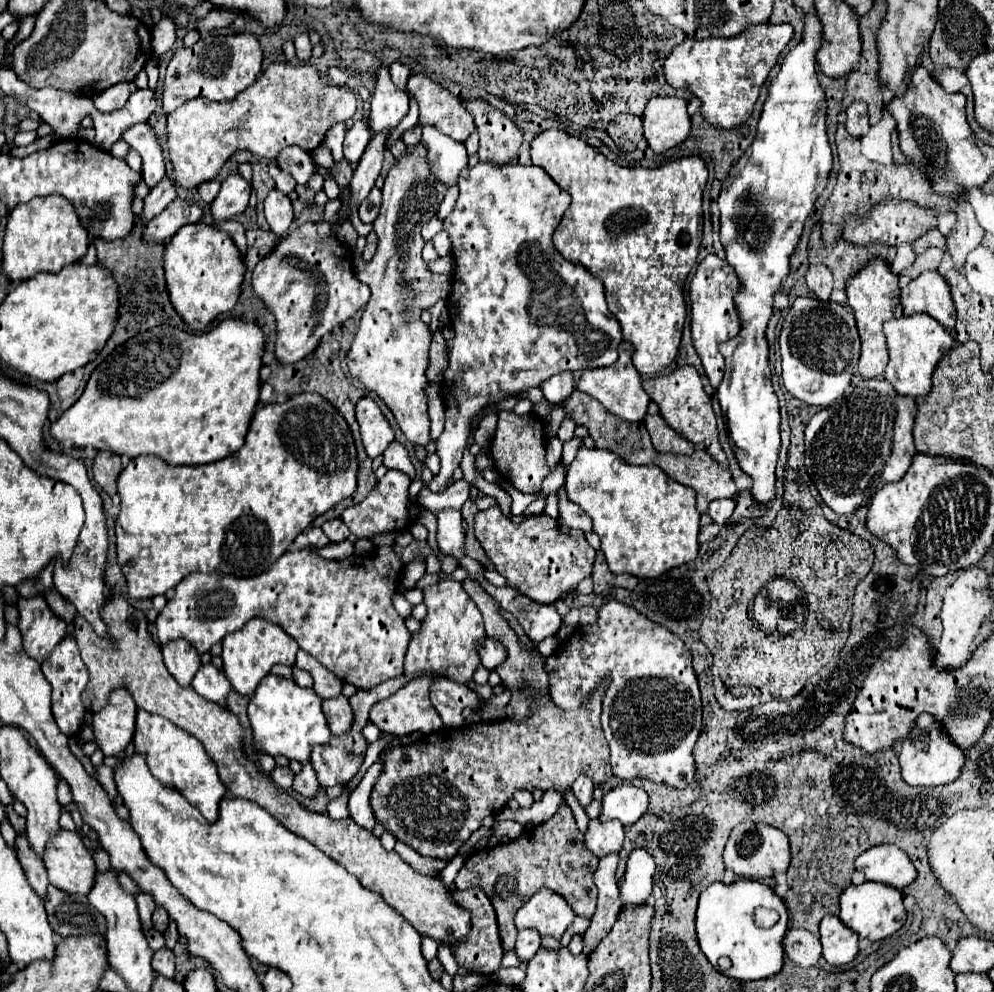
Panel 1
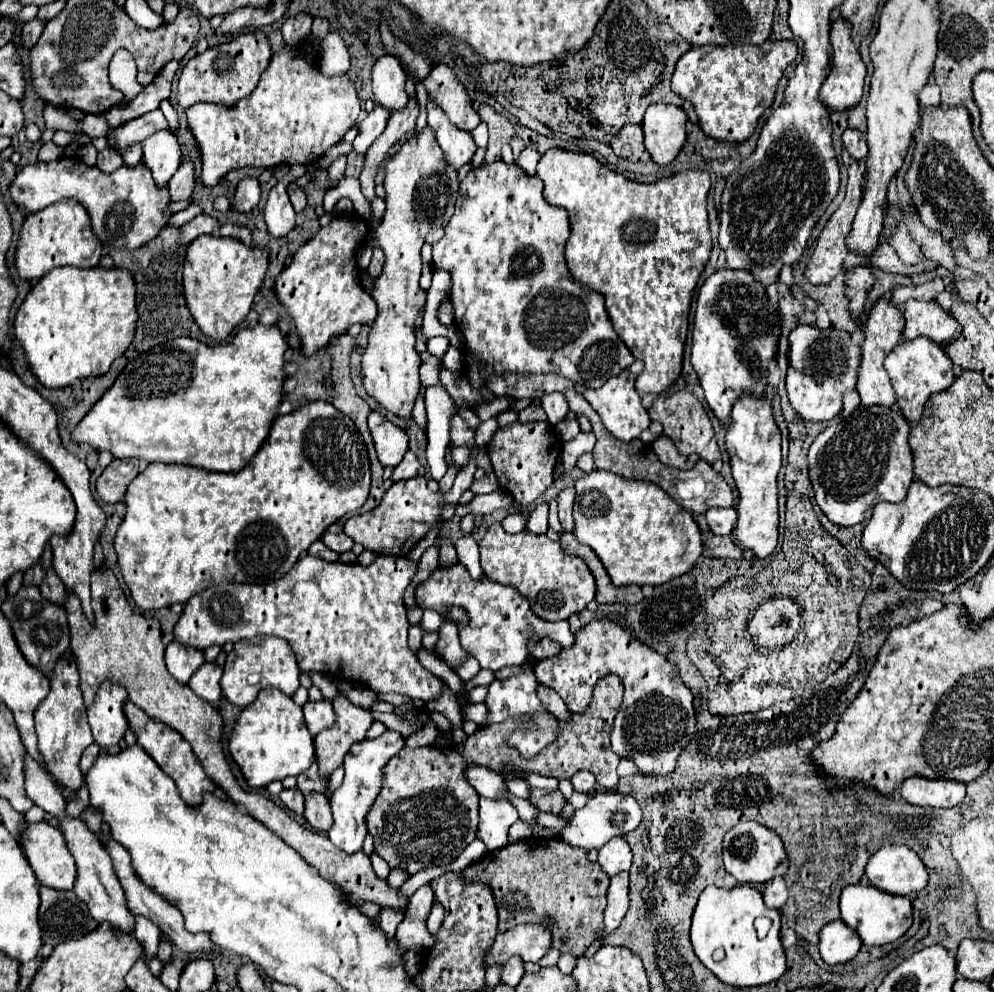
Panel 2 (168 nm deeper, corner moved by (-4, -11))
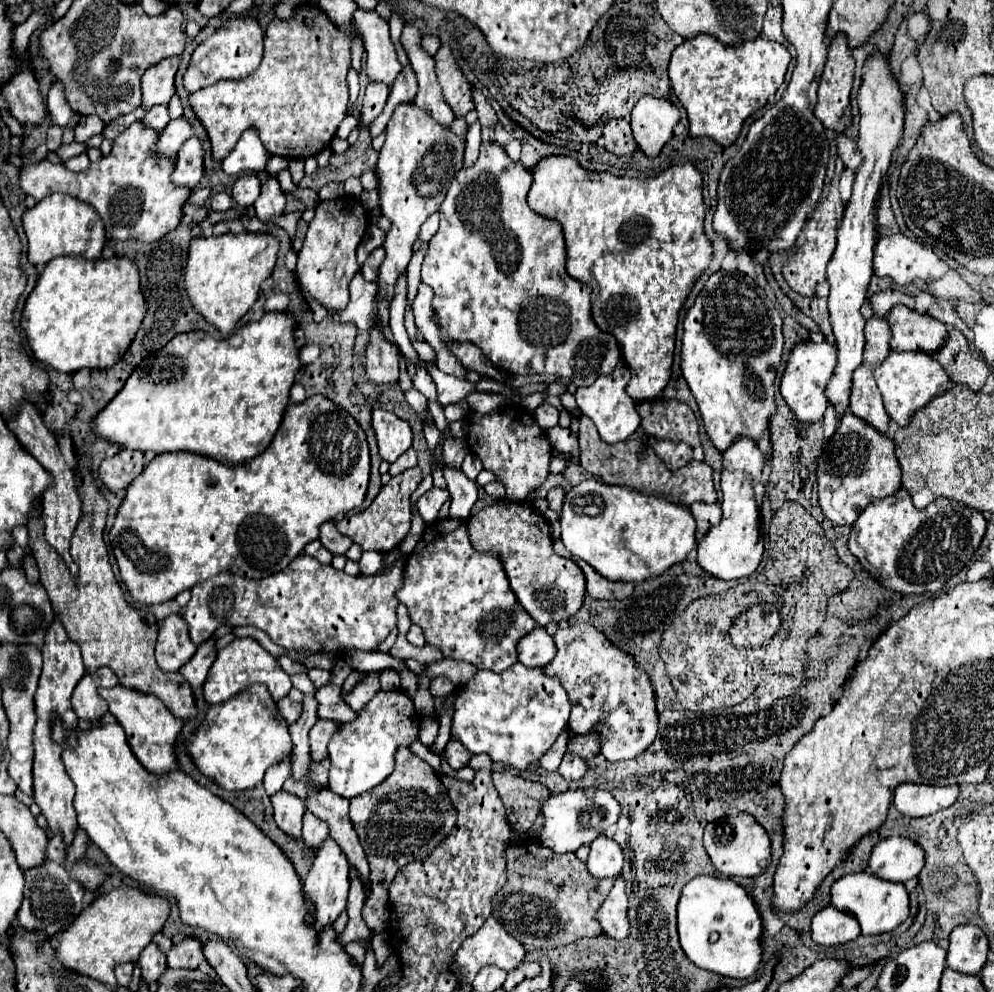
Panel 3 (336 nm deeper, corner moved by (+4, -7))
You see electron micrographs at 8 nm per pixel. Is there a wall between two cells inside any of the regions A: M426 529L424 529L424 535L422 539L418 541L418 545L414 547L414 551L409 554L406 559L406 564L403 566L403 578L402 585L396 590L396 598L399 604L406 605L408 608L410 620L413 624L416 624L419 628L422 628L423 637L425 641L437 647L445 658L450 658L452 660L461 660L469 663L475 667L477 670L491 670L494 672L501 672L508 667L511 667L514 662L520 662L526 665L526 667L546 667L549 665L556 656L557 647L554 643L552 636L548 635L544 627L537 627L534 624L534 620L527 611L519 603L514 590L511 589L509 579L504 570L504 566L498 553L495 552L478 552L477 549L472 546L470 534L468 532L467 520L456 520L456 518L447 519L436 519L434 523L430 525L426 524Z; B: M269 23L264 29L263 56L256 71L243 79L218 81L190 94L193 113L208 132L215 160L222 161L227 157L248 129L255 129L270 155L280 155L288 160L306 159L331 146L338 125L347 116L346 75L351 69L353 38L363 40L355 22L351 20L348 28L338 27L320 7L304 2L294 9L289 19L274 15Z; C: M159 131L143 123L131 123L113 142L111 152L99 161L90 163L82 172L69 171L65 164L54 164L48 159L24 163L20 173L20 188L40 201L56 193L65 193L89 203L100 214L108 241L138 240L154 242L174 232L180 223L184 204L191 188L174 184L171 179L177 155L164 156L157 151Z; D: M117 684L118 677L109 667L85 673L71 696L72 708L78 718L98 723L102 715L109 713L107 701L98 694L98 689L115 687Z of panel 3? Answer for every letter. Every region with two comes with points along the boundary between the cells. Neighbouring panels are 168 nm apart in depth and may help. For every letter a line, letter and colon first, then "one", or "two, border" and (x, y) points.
A: two, border (536, 627), (534, 626), (515, 644), (518, 661)
B: one
C: one
D: one

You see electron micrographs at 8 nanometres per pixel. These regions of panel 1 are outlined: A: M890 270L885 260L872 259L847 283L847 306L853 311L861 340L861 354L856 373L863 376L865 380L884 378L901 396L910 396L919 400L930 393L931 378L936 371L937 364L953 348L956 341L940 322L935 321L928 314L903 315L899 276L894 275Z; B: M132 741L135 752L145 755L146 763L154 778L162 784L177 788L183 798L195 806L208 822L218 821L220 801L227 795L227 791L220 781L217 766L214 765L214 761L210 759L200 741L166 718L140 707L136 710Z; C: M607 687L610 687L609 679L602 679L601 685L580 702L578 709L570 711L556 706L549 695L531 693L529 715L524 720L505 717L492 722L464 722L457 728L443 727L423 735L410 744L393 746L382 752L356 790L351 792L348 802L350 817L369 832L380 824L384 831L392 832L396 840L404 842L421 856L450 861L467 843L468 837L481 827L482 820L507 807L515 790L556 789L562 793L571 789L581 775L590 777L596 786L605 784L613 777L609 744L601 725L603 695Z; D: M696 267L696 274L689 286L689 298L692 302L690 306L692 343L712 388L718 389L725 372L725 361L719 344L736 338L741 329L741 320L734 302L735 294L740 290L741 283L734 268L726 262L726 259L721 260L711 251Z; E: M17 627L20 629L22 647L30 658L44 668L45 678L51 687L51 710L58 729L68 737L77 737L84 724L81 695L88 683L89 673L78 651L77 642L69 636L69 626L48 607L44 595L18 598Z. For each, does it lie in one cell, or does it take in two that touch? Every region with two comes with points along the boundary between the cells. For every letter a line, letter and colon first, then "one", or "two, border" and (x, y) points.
A: two, border (902, 314), (882, 325), (888, 354), (882, 377)
B: one
C: two, border (380, 758), (380, 769), (368, 798), (373, 817), (377, 823)
D: one
E: two, border (68, 635), (53, 648), (44, 661), (43, 666)

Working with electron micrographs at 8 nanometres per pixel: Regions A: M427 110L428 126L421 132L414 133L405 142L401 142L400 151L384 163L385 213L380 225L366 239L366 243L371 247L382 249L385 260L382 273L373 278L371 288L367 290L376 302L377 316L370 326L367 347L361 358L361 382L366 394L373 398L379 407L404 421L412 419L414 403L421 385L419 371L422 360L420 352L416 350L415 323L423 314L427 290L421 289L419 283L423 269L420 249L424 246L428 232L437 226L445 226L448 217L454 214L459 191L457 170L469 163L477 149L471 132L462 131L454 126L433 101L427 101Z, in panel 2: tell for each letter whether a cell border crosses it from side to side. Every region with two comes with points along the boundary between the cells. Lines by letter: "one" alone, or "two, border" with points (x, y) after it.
A: two, border (429, 125), (442, 151), (443, 159), (456, 170)

